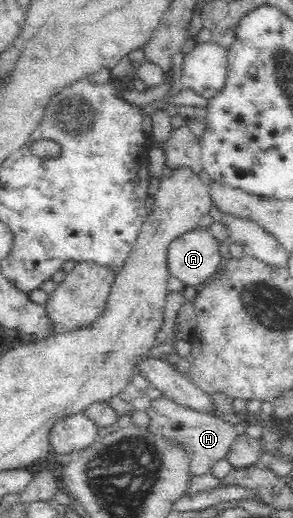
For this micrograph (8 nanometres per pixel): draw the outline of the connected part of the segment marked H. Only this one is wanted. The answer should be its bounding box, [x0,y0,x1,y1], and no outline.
[145,394,239,476]

